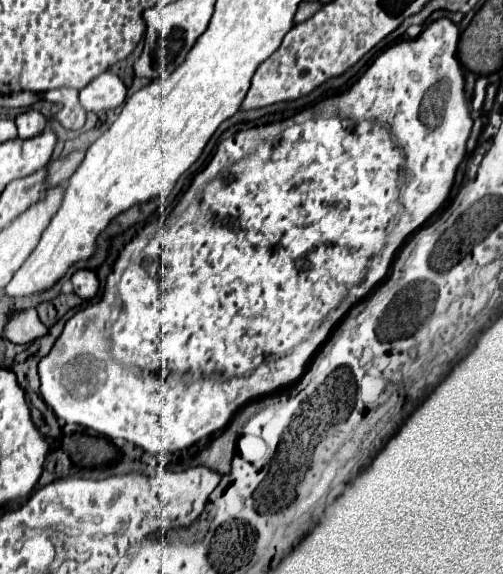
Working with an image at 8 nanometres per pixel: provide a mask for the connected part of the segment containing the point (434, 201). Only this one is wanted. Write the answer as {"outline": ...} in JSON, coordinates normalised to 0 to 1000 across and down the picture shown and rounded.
{"outline":[[[875,30],[859,37],[827,68],[803,68],[767,85],[763,92],[755,92],[748,106],[728,120],[728,127],[690,159],[672,166],[652,166],[620,185],[594,192],[577,206],[513,218],[509,220],[513,225],[501,221],[489,228],[475,228],[465,239],[439,244],[414,291],[398,305],[390,305],[382,322],[358,340],[354,350],[362,361],[350,371],[338,371],[338,378],[322,389],[310,413],[314,380],[304,378],[294,390],[276,399],[272,409],[241,436],[223,476],[211,486],[199,521],[151,542],[131,559],[127,577],[119,580],[119,608],[111,608],[107,598],[103,611],[80,625],[76,632],[80,685],[87,699],[107,713],[107,720],[135,737],[195,751],[211,765],[250,765],[302,793],[346,789],[372,782],[390,768],[449,746],[461,723],[481,706],[495,702],[497,695],[543,686],[553,674],[588,666],[602,653],[600,645],[608,643],[620,615],[652,587],[660,570],[680,556],[680,549],[692,545],[700,531],[708,531],[720,517],[728,517],[748,500],[748,493],[755,493],[771,479],[787,439],[815,406],[823,406],[835,392],[843,392],[883,357],[883,350],[895,340],[911,287],[918,284],[926,267],[926,246],[942,218],[922,172],[922,134],[918,134],[922,127],[911,106],[911,68],[915,68],[911,47],[891,30]]]}

